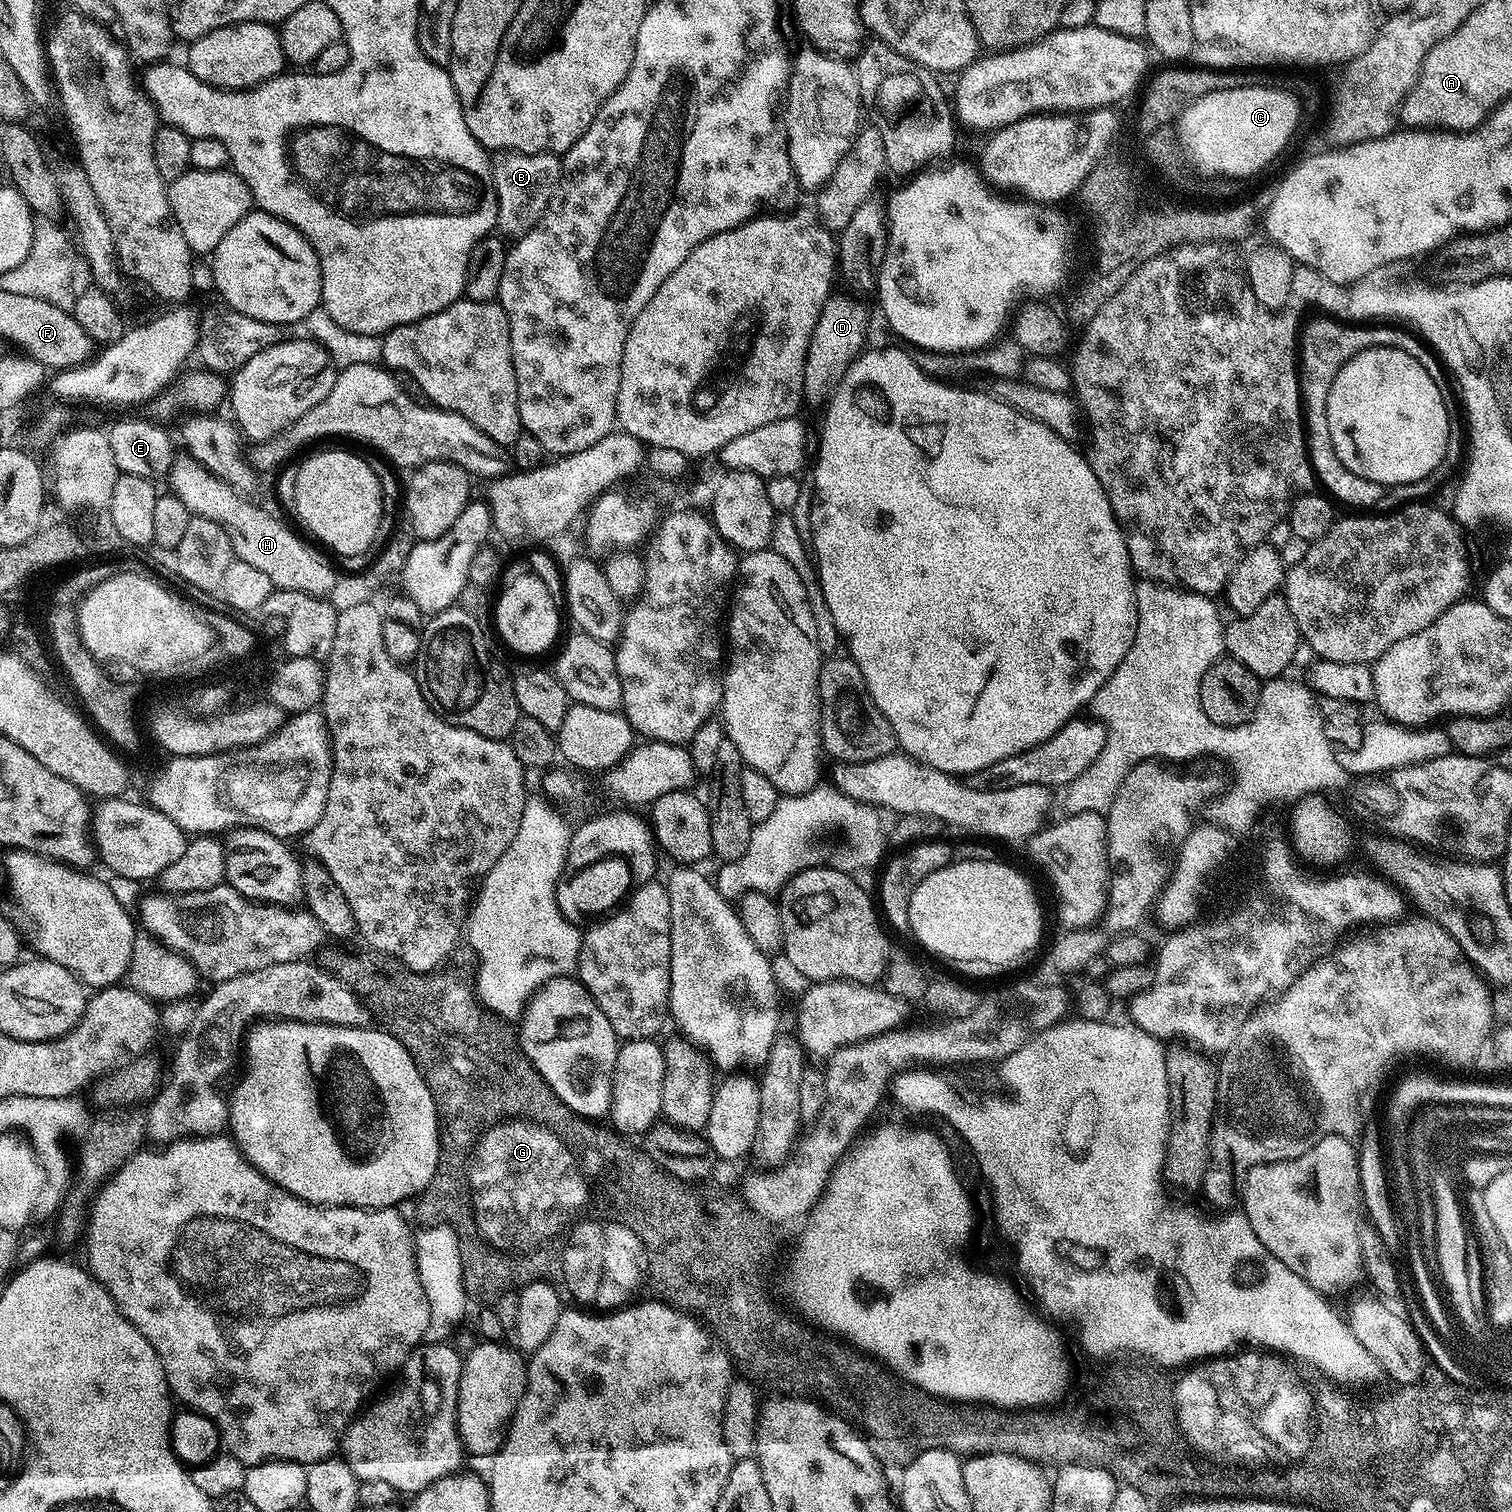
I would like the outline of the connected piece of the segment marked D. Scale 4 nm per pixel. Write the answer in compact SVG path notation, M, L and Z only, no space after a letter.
M830 295L822 306L822 314L818 314L818 322L810 338L810 346L806 350L803 399L805 405L827 405L828 397L840 385L840 379L846 374L846 370L854 363L856 357L865 351L869 343L868 308L862 301L855 300L860 298L852 296Z

